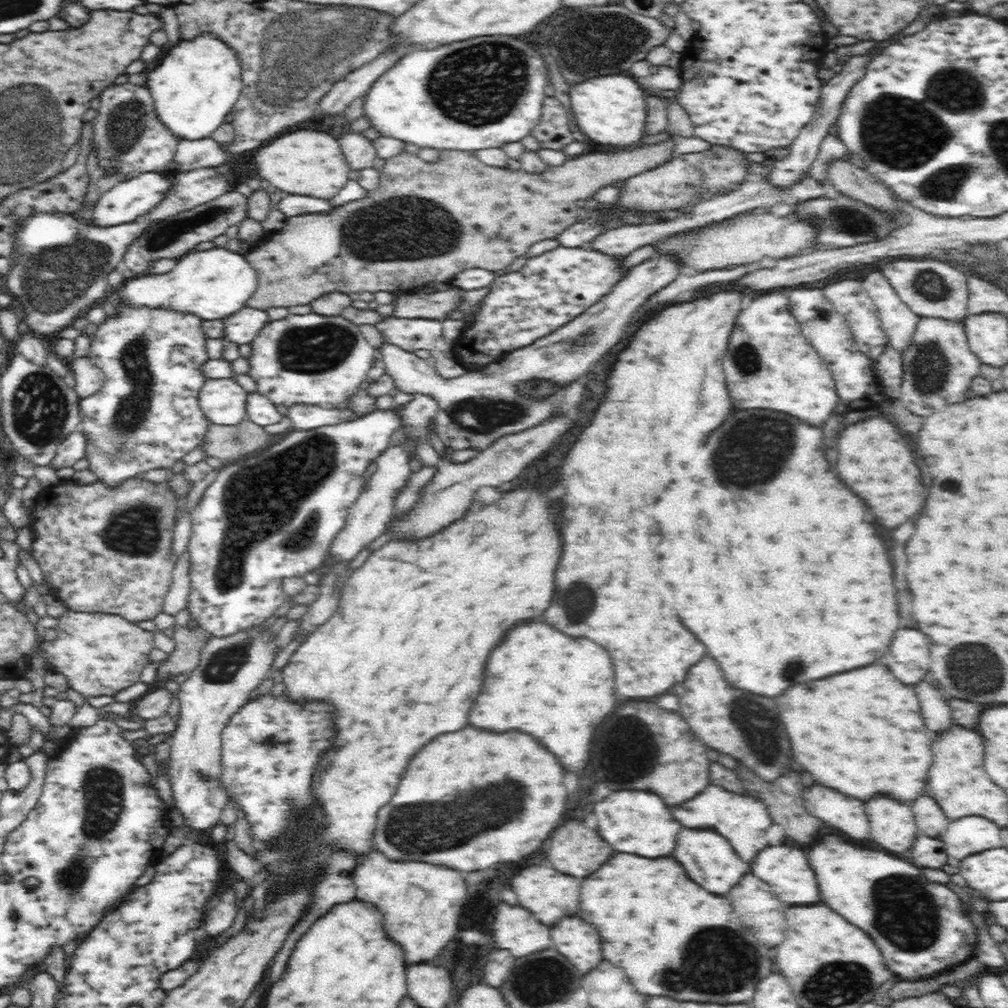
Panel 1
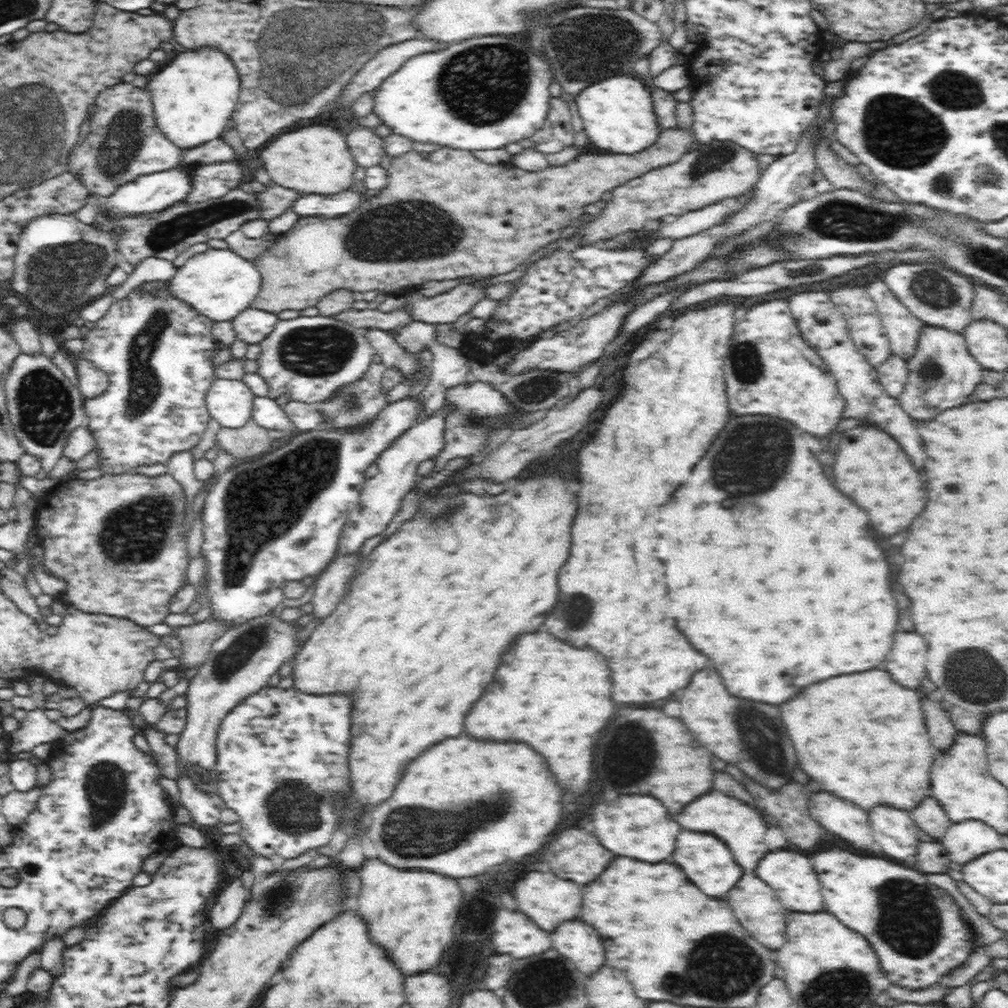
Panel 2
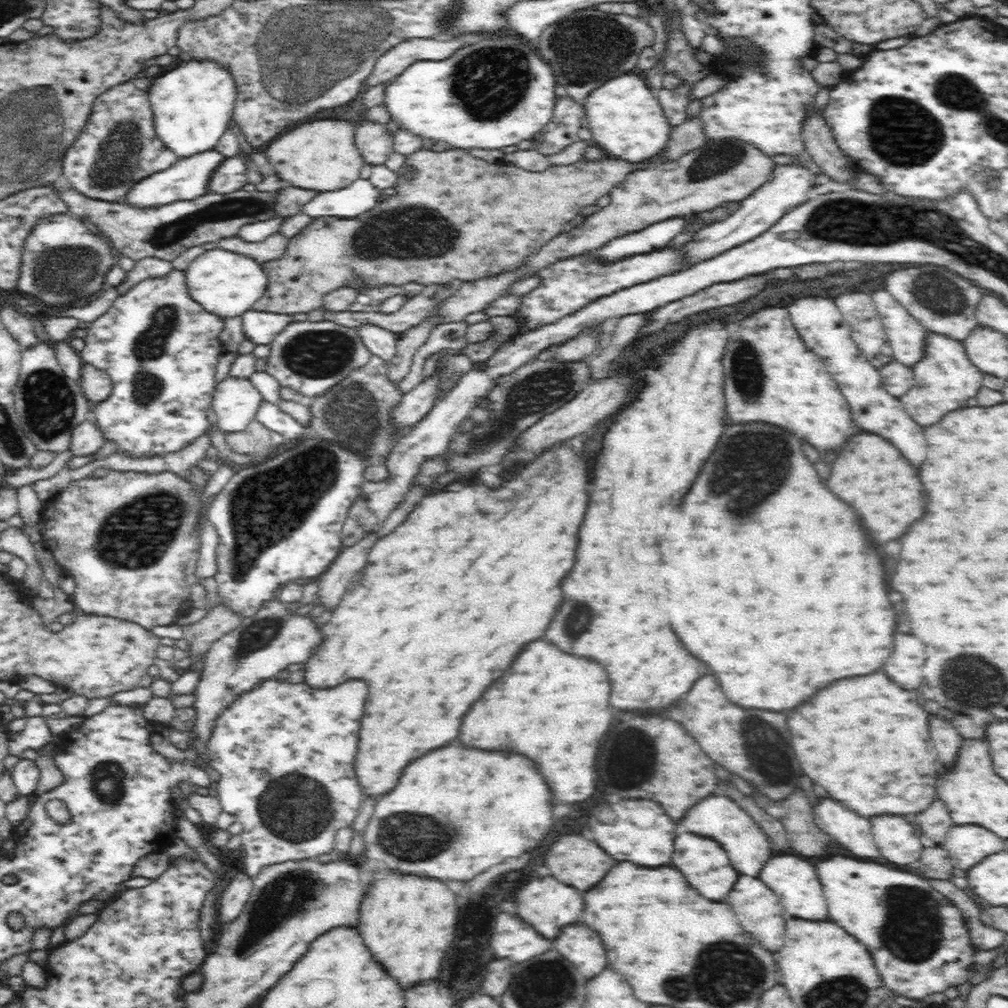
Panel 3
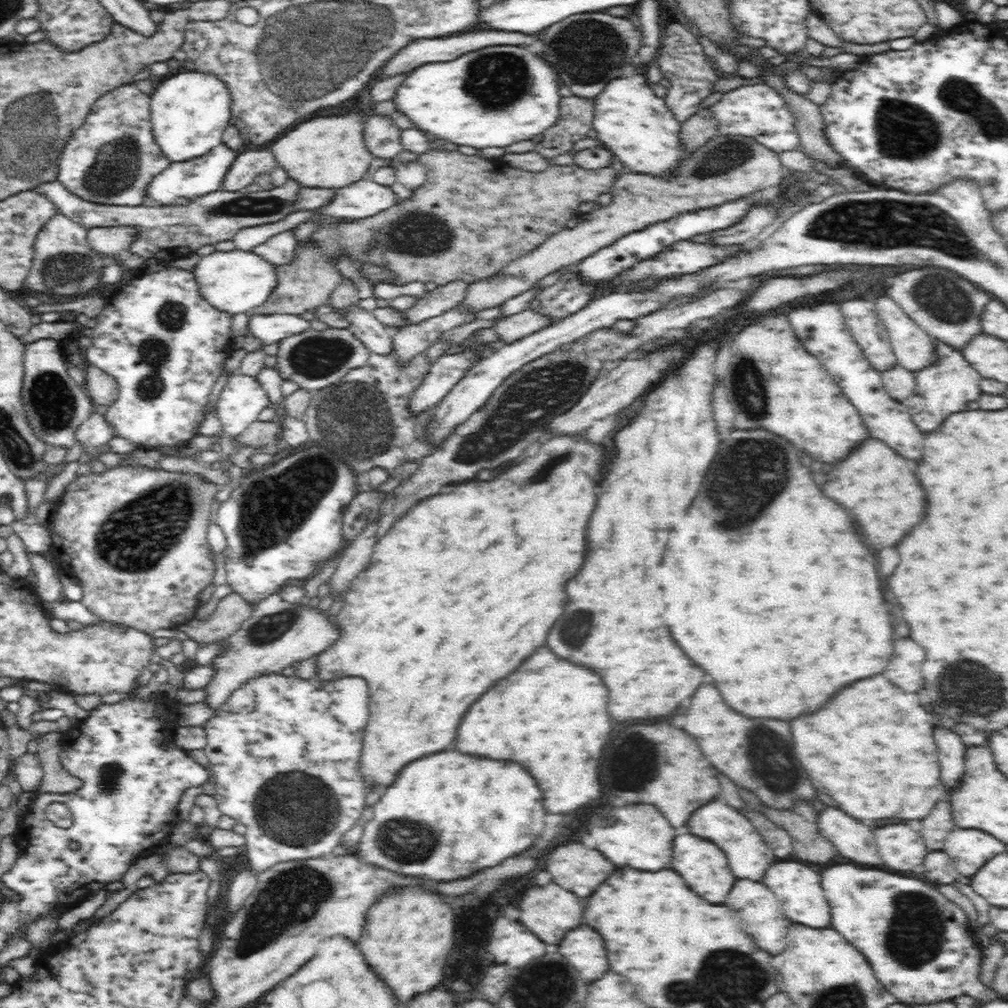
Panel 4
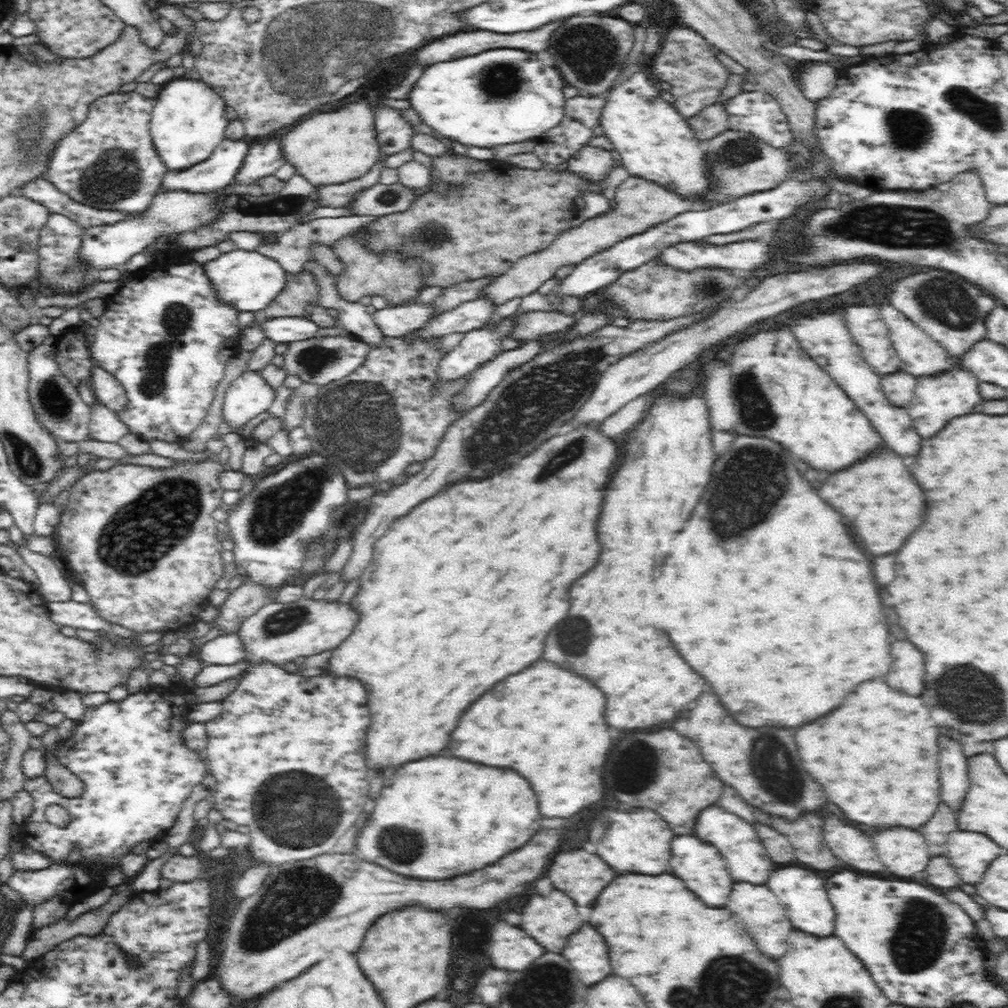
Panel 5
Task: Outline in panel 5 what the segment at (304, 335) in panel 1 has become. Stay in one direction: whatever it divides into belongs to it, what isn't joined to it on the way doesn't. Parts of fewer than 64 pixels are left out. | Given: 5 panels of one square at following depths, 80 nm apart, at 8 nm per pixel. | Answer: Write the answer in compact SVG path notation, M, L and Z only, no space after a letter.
M350 335L324 336L308 338L302 342L288 343L284 356L284 370L298 376L302 382L319 385L343 379L362 366L368 349L368 344L358 341Z

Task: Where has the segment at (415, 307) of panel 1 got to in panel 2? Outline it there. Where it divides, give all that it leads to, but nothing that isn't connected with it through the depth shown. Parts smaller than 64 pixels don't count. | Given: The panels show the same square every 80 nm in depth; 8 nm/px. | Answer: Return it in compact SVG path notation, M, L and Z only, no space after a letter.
M486 280L474 283L462 283L446 294L438 294L435 298L424 298L414 290L406 296L406 307L412 311L414 319L428 324L450 324L460 316L468 314L480 300L488 297L490 282Z

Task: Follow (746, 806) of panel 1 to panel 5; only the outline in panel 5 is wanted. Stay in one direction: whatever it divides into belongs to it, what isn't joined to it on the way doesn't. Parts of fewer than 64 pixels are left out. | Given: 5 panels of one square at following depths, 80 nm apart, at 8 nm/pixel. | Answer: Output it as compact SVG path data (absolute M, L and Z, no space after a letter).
M711 805L702 810L696 826L696 836L712 846L718 848L718 852L726 860L728 872L734 882L750 882L756 886L762 886L768 882L770 872L777 866L770 860L769 855L762 845L762 841L756 833L754 826L740 818L738 815L726 812L721 806Z

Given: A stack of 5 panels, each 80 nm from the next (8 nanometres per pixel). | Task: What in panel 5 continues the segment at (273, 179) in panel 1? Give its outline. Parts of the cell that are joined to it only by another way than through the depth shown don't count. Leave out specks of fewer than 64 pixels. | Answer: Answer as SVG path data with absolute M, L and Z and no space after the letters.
M364 98L358 102L342 106L340 110L312 114L310 118L302 120L282 138L282 149L284 149L288 163L296 169L295 174L302 175L310 183L320 186L360 178L384 157L382 145L378 139L378 129L376 129L376 109Z

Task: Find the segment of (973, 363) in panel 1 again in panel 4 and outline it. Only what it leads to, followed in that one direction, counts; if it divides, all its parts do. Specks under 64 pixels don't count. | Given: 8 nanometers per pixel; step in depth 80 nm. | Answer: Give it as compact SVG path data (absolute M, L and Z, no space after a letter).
M937 341L936 346L938 364L915 373L916 387L906 401L911 419L925 435L938 430L950 415L968 411L968 404L978 401L983 393L979 387L979 374L965 361L960 351Z

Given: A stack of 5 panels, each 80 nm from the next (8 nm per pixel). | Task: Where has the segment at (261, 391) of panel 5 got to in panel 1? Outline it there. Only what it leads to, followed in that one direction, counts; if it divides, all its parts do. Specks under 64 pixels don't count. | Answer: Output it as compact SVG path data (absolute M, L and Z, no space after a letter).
M207 379L205 386L200 390L200 408L210 422L216 425L236 426L248 419L246 402L249 392L236 382L236 379Z

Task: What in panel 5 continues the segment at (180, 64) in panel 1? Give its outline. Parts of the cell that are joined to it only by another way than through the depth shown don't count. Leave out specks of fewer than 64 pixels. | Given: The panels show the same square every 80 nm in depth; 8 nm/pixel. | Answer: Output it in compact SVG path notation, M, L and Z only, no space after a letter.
M185 77L164 84L154 101L149 131L156 153L166 170L184 173L208 161L225 137L230 122L226 118L224 101L202 80Z

